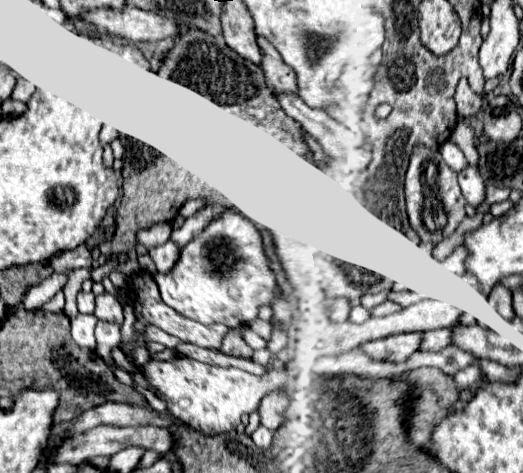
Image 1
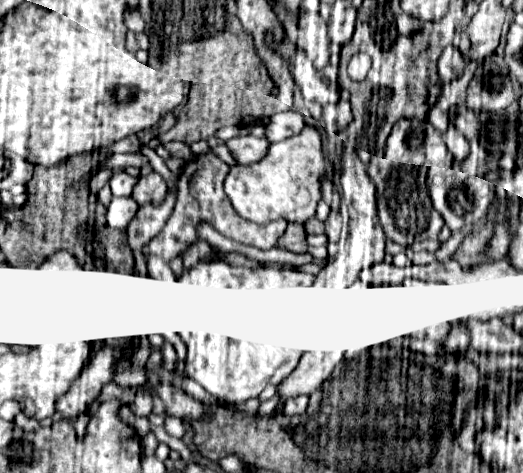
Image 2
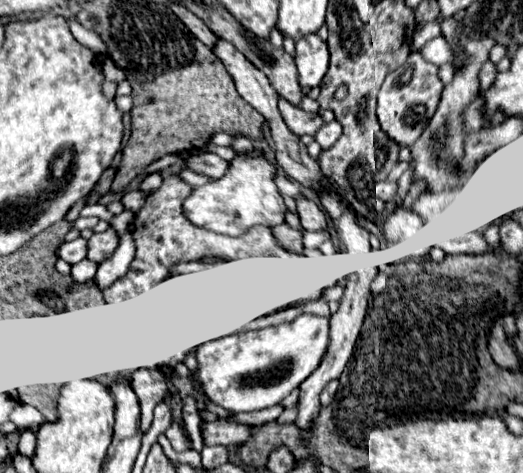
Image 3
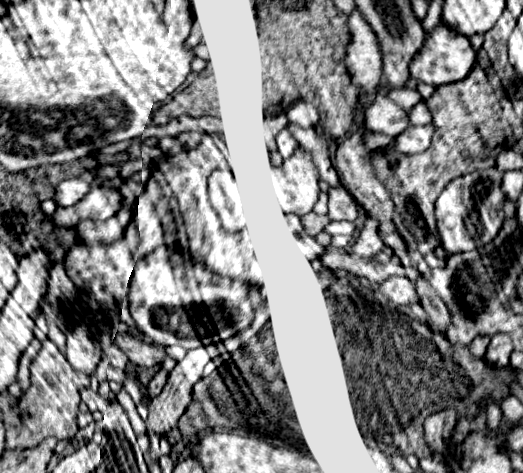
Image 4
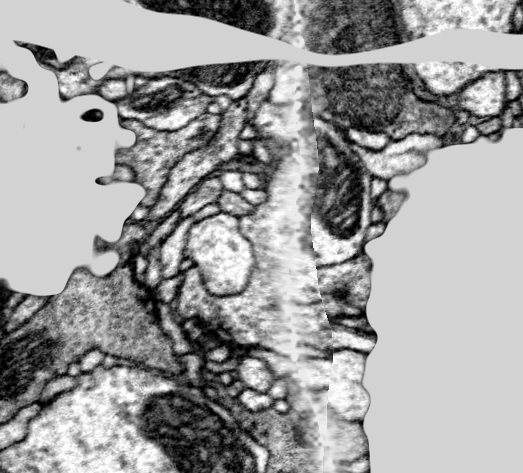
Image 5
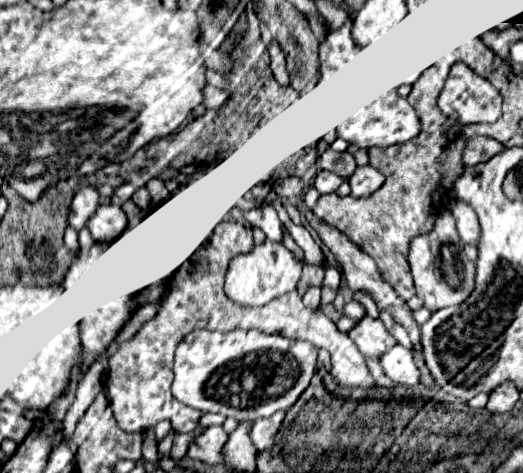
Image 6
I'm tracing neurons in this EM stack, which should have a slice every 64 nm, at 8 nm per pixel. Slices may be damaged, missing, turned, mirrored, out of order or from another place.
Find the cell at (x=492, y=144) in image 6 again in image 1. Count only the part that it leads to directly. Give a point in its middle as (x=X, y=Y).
(x=468, y=105)

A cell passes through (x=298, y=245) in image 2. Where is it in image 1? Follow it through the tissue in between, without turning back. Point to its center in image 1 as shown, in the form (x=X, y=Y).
(x=236, y=347)

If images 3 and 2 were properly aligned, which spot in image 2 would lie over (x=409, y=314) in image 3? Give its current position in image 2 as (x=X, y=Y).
(x=392, y=399)

